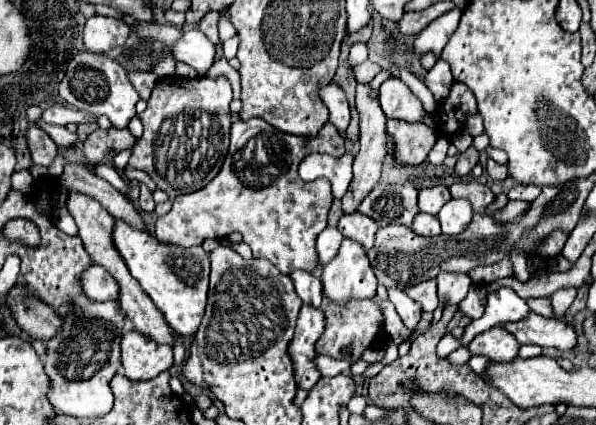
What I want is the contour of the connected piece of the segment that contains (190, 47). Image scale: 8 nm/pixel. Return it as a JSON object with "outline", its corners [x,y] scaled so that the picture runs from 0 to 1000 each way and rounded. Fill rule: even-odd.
{"outline":[[[312,64],[305,92],[295,101],[295,111],[285,115],[292,125],[295,144],[315,148],[322,162],[329,162],[332,176],[346,176],[349,162],[359,153],[362,111],[349,96],[349,87],[332,73]]]}

